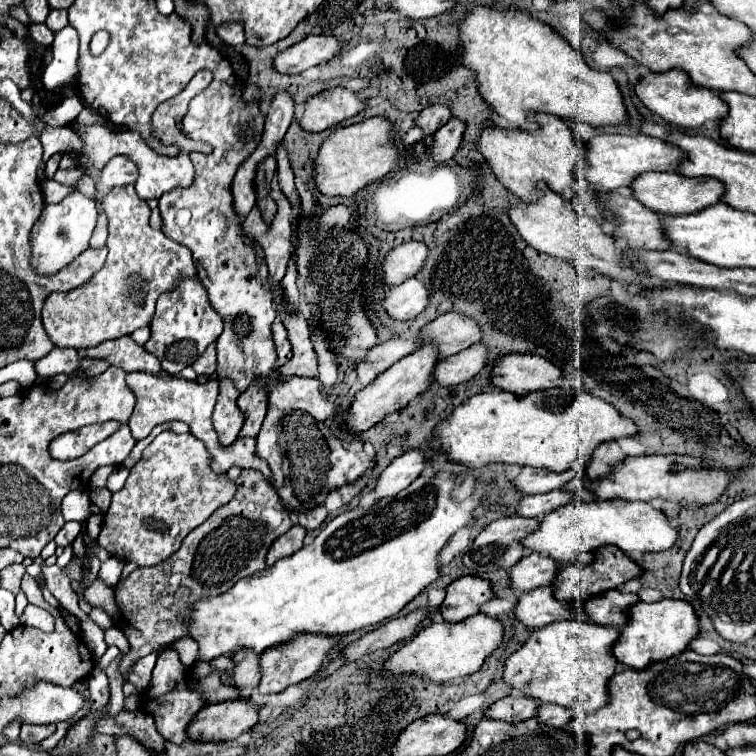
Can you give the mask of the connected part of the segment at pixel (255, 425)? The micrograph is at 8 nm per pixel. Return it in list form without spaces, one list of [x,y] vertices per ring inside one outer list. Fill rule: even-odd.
[[[254,380],[248,387],[246,392],[238,398],[238,408],[244,412],[244,426],[242,432],[238,432],[240,436],[250,436],[254,438],[262,426],[262,420],[267,413],[268,382]]]

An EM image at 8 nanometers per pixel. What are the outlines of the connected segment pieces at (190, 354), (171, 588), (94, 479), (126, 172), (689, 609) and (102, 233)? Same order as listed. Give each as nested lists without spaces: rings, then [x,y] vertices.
[[[184,278],[174,290],[160,294],[156,300],[156,312],[150,322],[150,340],[144,344],[144,350],[154,354],[168,374],[180,374],[180,370],[194,364],[194,360],[220,336],[220,332],[222,318],[212,310],[202,282],[198,278]]]
[[[242,470],[236,480],[234,498],[218,508],[202,526],[192,530],[182,546],[158,566],[138,568],[116,586],[108,586],[100,578],[94,578],[90,586],[84,588],[90,574],[90,548],[86,546],[80,596],[90,606],[102,608],[112,618],[114,626],[126,634],[130,652],[122,654],[118,668],[120,676],[126,678],[126,672],[146,654],[156,652],[158,648],[162,650],[166,644],[188,636],[188,618],[198,600],[214,598],[230,590],[240,578],[264,570],[268,548],[278,536],[288,532],[290,526],[290,514],[282,508],[272,484],[256,470]]]
[[[102,466],[98,468],[91,476],[89,482],[94,487],[105,487],[109,475],[115,469],[114,466]]]
[[[116,156],[112,158],[104,170],[102,170],[102,178],[96,184],[96,202],[100,200],[102,194],[106,194],[110,188],[114,186],[126,186],[126,184],[134,184],[138,178],[138,166],[132,160],[126,160],[124,156]]]
[[[662,600],[654,604],[638,602],[630,608],[628,616],[628,624],[614,644],[614,656],[618,662],[624,662],[638,670],[648,668],[656,660],[668,660],[670,656],[678,656],[678,652],[686,650],[690,642],[700,634],[696,610],[688,600]]]
[[[100,212],[100,218],[98,218],[98,226],[96,226],[96,230],[94,230],[94,234],[92,234],[92,240],[90,240],[90,248],[100,248],[100,246],[104,246],[104,242],[106,242],[106,216]]]

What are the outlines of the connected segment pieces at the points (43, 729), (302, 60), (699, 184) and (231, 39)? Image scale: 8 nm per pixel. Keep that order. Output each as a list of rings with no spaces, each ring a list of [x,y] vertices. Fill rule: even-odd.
[[[22,726],[20,730],[20,742],[22,744],[38,744],[40,740],[52,736],[56,732],[56,726]]]
[[[308,36],[302,42],[290,46],[280,52],[276,62],[276,70],[282,74],[300,74],[306,68],[318,66],[336,58],[344,48],[344,40],[336,36]]]
[[[646,172],[632,182],[636,198],[650,210],[668,216],[684,216],[690,212],[700,212],[710,204],[718,204],[724,196],[724,184],[714,178],[688,178],[676,172]]]
[[[226,22],[226,24],[220,24],[216,28],[216,34],[230,46],[236,46],[236,44],[244,44],[246,36],[244,36],[244,28],[242,28],[242,22]]]

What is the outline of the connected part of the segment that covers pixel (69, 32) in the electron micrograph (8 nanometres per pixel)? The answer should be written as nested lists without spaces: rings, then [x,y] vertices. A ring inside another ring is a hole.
[[[66,26],[56,32],[56,38],[50,46],[54,60],[44,69],[42,82],[52,91],[60,84],[67,84],[76,78],[76,60],[78,60],[78,34],[74,28]]]

